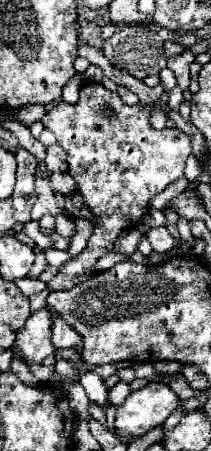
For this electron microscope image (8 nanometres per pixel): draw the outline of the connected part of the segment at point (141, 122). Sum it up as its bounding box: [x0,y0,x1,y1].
[42,69,192,291]

